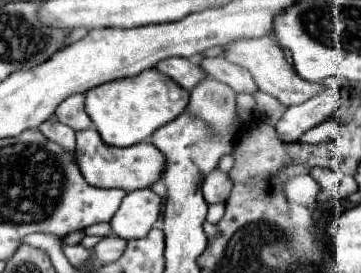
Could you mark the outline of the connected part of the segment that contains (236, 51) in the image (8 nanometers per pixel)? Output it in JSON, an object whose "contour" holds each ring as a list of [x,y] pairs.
{"contour":[[[271,37],[235,39],[235,41],[229,41],[223,49],[225,49],[223,51],[223,57],[227,61],[231,61],[233,65],[239,65],[243,69],[247,69],[253,75],[253,79],[259,85],[259,89],[265,91],[265,93],[269,93],[269,95],[273,95],[285,107],[301,105],[303,101],[311,99],[315,93],[319,93],[319,89],[323,89],[321,83],[309,83],[309,81],[301,79],[299,75],[295,75],[293,67],[287,63],[287,59],[283,55],[283,49],[279,45],[275,45]]]}

